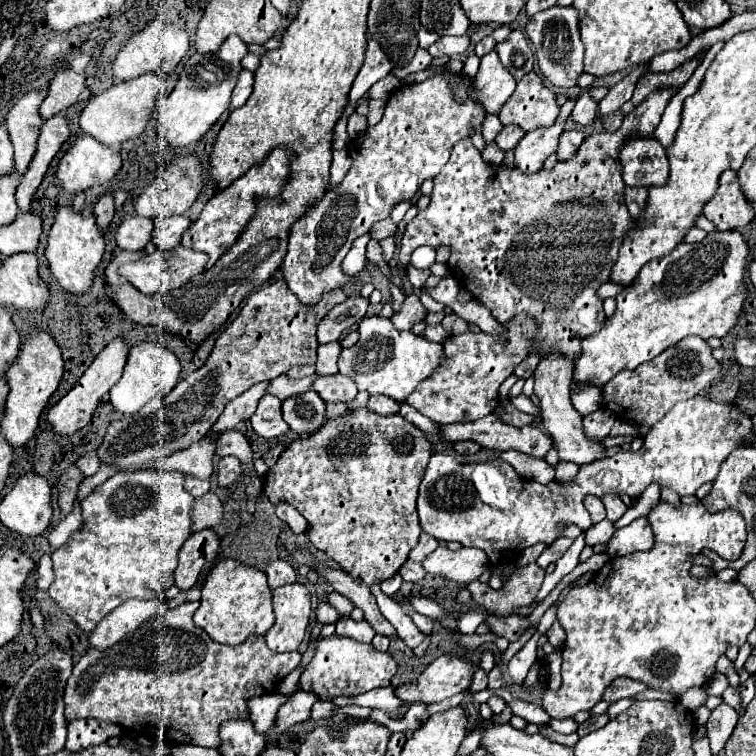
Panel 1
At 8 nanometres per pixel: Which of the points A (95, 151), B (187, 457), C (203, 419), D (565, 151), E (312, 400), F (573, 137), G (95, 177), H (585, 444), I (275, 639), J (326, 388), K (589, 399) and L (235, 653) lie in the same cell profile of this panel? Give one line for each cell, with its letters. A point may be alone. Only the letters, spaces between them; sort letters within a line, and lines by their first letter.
A G
B
C
D F
E
H
I
J
K
L

